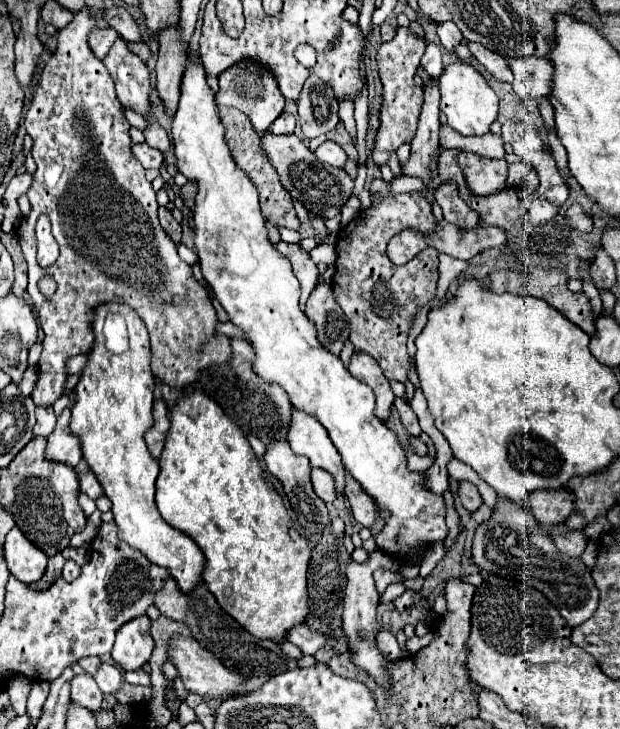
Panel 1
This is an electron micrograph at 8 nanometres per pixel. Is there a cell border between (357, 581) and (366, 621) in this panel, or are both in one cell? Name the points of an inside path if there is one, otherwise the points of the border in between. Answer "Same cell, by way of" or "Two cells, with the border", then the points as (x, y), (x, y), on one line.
Same cell, by way of (365, 596)

